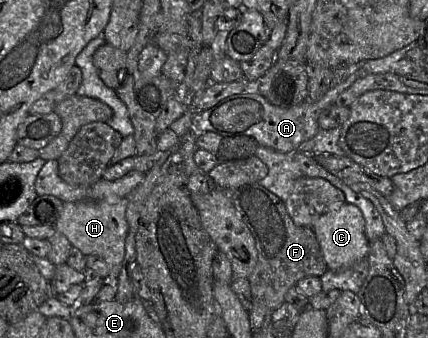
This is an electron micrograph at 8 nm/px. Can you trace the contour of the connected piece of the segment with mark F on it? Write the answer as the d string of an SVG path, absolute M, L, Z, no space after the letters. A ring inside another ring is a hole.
M258 183L242 185L234 191L226 191L234 208L254 238L258 259L254 270L248 277L252 298L263 301L271 310L276 310L285 302L287 291L296 286L297 282L305 277L321 277L328 267L321 252L318 240L310 227L302 227L294 223L287 212L286 205L278 196Z

